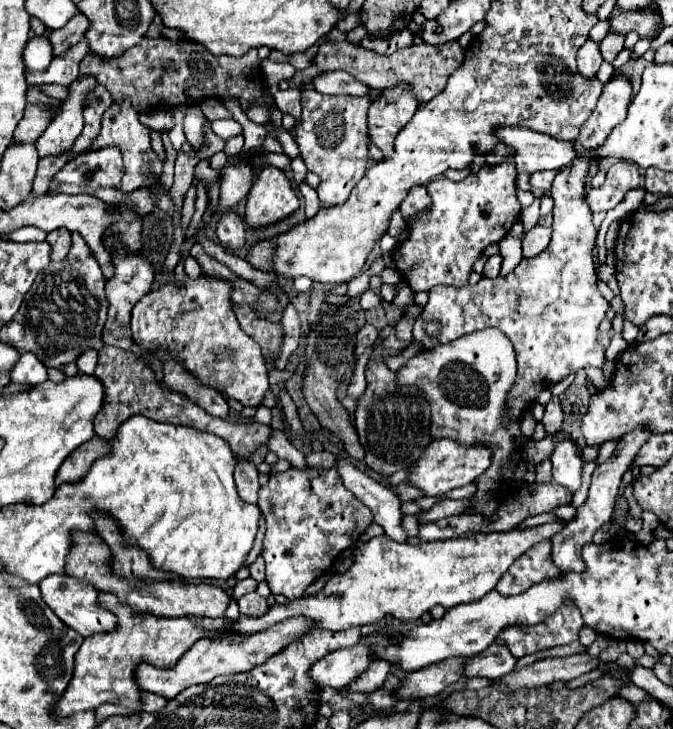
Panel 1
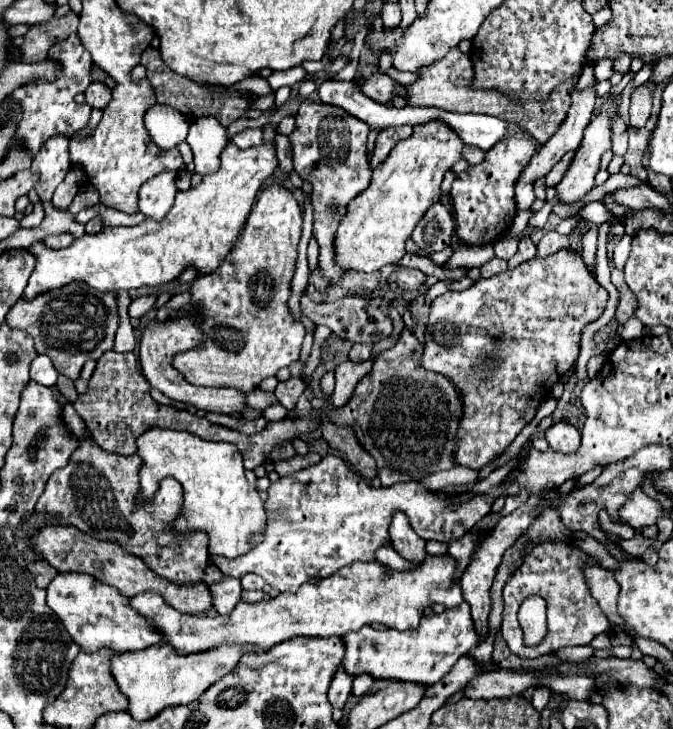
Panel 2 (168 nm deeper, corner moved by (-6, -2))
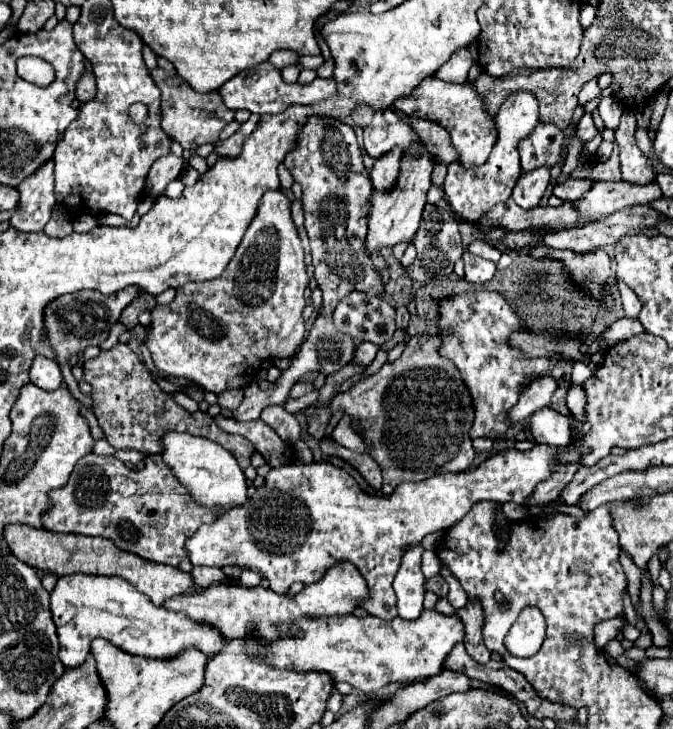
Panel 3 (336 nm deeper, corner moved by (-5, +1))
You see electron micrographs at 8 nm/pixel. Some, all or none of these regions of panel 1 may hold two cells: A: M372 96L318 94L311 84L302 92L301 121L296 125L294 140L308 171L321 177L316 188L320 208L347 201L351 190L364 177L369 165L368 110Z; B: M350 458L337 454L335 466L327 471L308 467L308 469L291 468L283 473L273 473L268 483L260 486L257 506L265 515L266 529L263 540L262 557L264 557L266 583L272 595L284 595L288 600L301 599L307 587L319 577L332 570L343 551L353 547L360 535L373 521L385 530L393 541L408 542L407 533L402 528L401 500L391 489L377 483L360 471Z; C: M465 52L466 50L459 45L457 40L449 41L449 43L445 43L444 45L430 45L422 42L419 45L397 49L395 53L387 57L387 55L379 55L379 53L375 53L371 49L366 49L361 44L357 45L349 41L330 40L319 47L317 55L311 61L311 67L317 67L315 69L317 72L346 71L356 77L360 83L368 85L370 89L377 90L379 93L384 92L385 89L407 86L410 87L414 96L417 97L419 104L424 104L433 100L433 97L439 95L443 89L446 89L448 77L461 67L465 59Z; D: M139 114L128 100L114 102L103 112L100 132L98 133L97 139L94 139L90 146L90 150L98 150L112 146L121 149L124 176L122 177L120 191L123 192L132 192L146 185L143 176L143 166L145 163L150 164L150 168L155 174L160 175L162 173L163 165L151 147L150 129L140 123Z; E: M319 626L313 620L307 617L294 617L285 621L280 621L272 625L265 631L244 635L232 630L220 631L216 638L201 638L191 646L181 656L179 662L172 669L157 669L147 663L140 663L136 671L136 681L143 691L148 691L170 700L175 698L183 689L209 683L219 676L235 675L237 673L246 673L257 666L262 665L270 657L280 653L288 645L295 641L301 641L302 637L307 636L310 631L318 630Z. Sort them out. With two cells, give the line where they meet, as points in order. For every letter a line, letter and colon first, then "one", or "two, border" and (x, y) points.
A: one
B: two, border (335, 465), (342, 483), (370, 510), (372, 521)
C: one
D: one
E: one

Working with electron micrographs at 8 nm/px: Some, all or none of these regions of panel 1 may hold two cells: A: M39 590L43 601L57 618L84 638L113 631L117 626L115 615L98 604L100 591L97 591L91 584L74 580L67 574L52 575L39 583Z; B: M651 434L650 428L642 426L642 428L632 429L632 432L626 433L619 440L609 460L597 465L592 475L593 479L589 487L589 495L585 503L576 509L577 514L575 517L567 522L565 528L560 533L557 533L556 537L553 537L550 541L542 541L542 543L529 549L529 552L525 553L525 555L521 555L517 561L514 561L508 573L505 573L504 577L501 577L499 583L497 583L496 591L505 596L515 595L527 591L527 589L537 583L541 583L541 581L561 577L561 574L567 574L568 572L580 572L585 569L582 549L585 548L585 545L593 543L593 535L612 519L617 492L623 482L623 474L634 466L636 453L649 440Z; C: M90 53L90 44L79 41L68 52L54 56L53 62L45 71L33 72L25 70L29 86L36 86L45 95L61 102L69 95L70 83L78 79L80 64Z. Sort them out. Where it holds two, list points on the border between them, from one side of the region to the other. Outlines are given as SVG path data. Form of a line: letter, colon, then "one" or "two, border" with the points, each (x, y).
A: one
B: two, border (550, 541), (550, 560), (562, 573)
C: two, border (36, 86), (46, 82), (57, 82), (67, 86)

